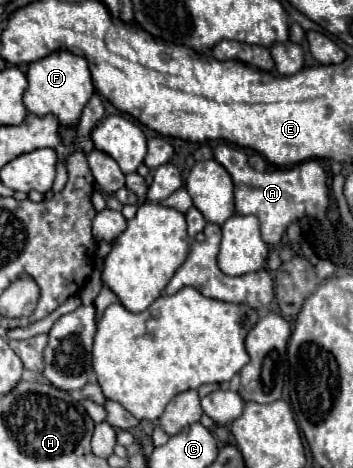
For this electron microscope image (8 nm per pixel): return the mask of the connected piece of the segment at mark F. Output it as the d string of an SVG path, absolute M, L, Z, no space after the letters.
M52 51L40 61L34 61L28 67L28 89L24 91L24 105L34 115L56 115L62 125L78 123L84 105L92 97L94 83L90 77L90 69L84 57L74 55L70 51Z

